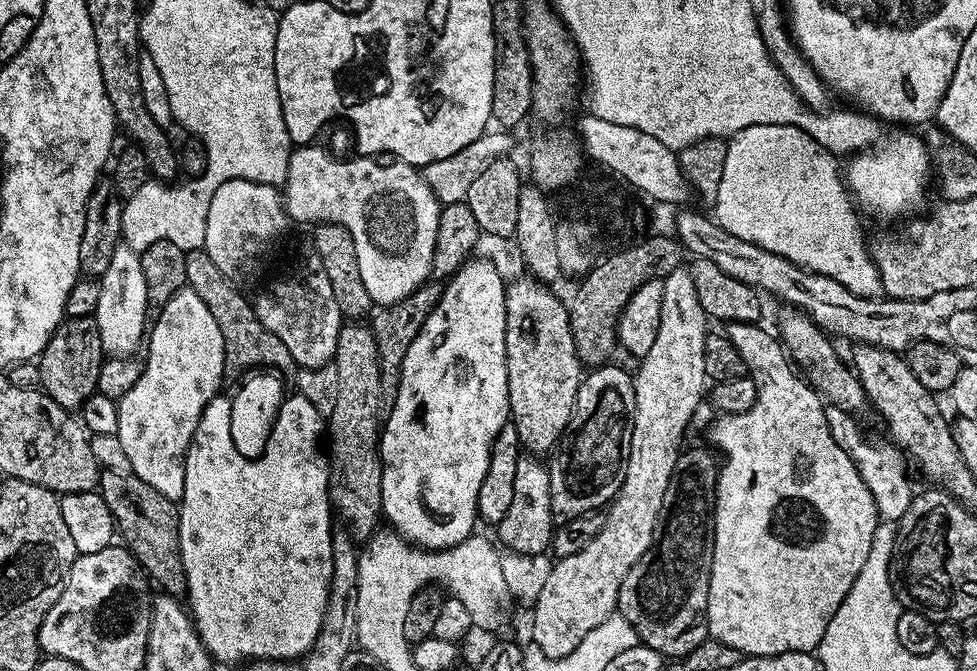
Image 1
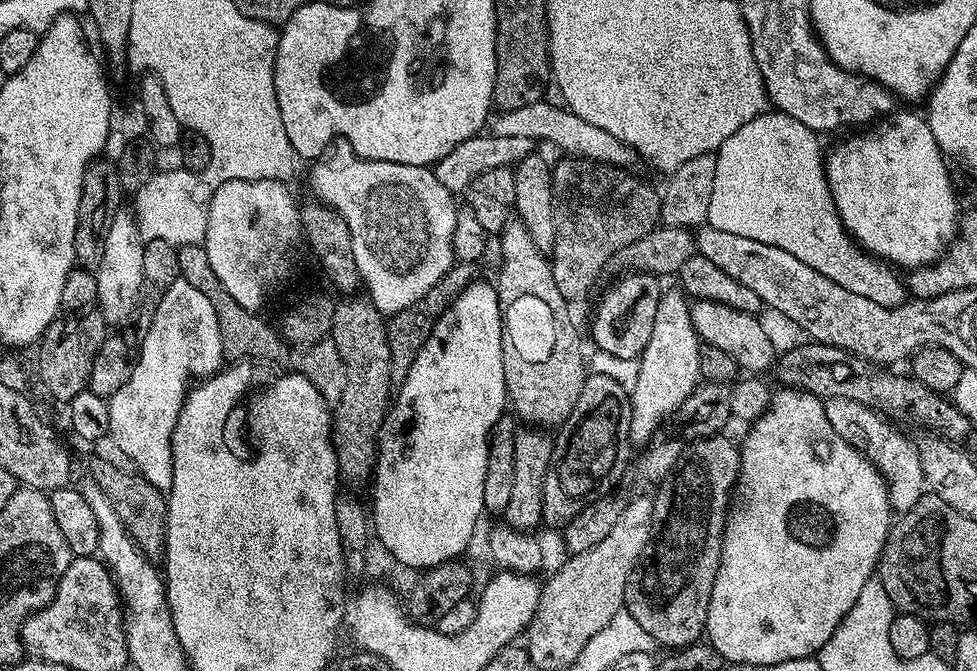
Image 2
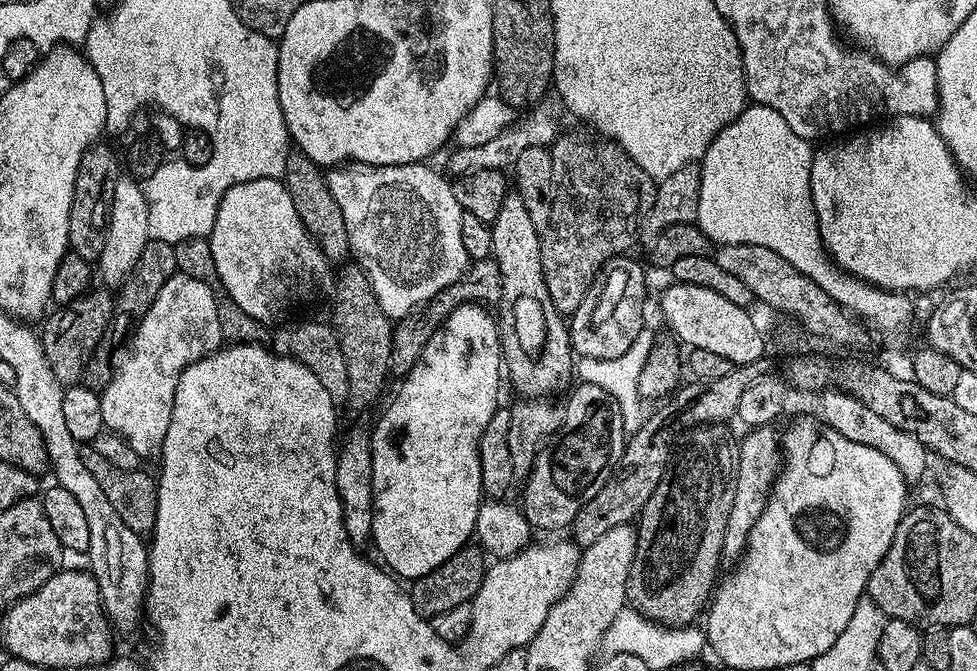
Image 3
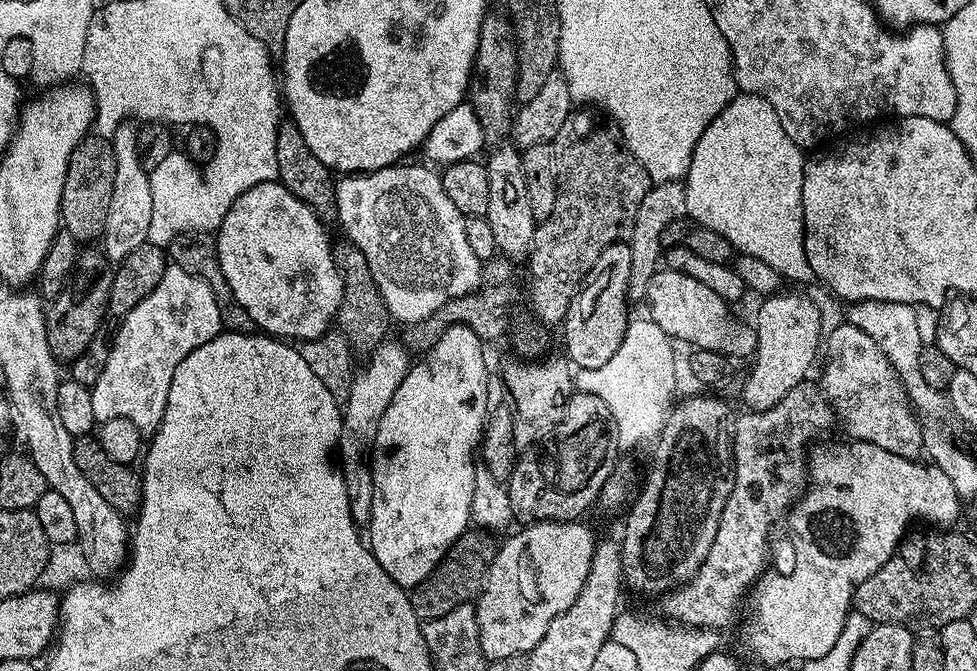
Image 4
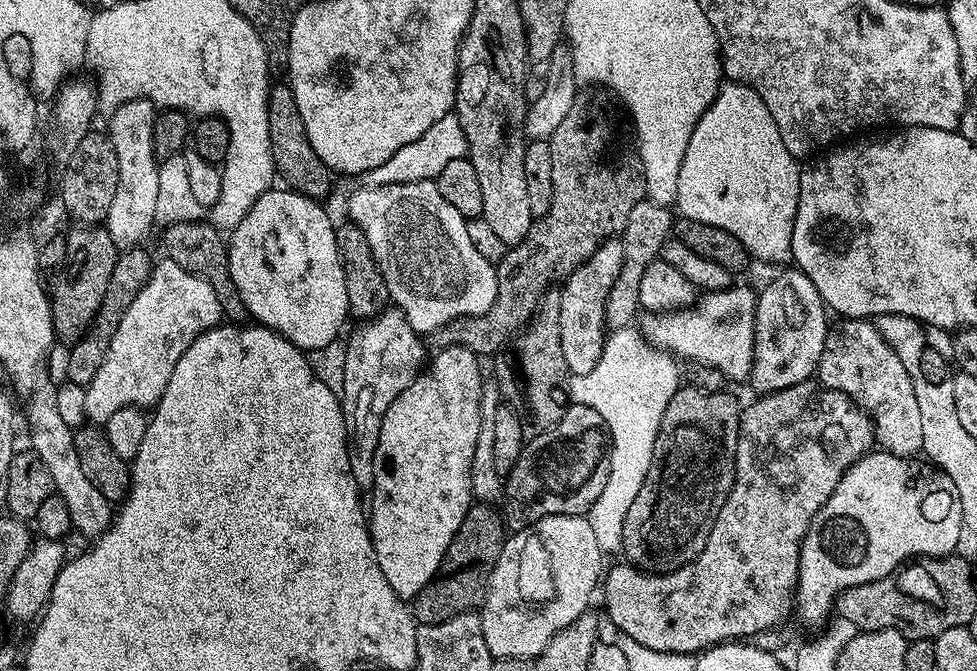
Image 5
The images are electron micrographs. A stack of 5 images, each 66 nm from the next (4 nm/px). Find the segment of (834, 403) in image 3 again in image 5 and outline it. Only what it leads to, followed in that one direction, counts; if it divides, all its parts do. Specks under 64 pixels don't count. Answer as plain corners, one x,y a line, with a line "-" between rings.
837,319
826,334
815,375
824,387
846,394
870,417
883,451
909,458
921,455
922,417
914,395
914,382
910,382
906,366
902,366
898,354
894,354
890,342
882,338
871,319

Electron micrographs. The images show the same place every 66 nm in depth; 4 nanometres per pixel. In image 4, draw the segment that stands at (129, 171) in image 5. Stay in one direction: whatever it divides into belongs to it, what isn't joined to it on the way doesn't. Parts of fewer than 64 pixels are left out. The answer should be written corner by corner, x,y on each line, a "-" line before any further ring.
131,123
122,124
110,138
114,150
116,173
114,194
110,194
110,214
106,214
102,251
112,262
121,262
147,241
150,230
150,209
154,207
154,202
150,202
149,169
144,167
138,132
135,127
133,129
132,127

